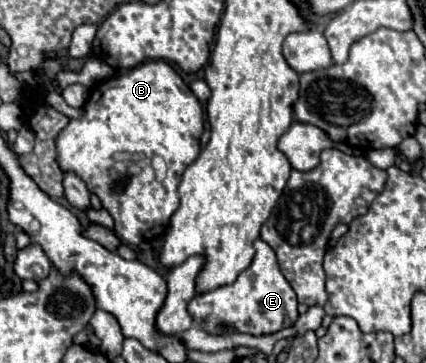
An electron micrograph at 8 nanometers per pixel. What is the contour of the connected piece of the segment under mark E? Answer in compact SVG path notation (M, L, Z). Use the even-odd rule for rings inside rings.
M257 238L255 250L257 252L251 266L243 270L233 284L201 292L189 302L189 314L209 334L223 334L227 326L247 334L271 334L291 326L297 320L297 296L293 294L289 282L285 282L271 246L265 240Z

